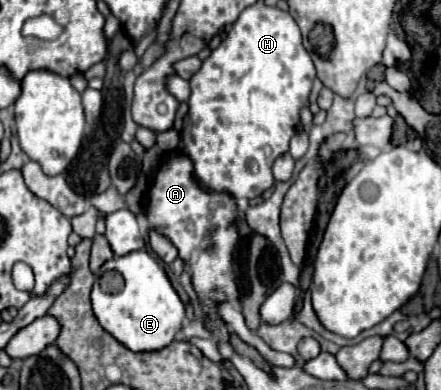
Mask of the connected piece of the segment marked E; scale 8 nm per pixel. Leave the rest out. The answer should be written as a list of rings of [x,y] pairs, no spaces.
[[[136,250],[108,260],[100,272],[92,288],[92,308],[106,332],[134,352],[158,350],[174,340],[184,320],[184,304],[154,254]]]

